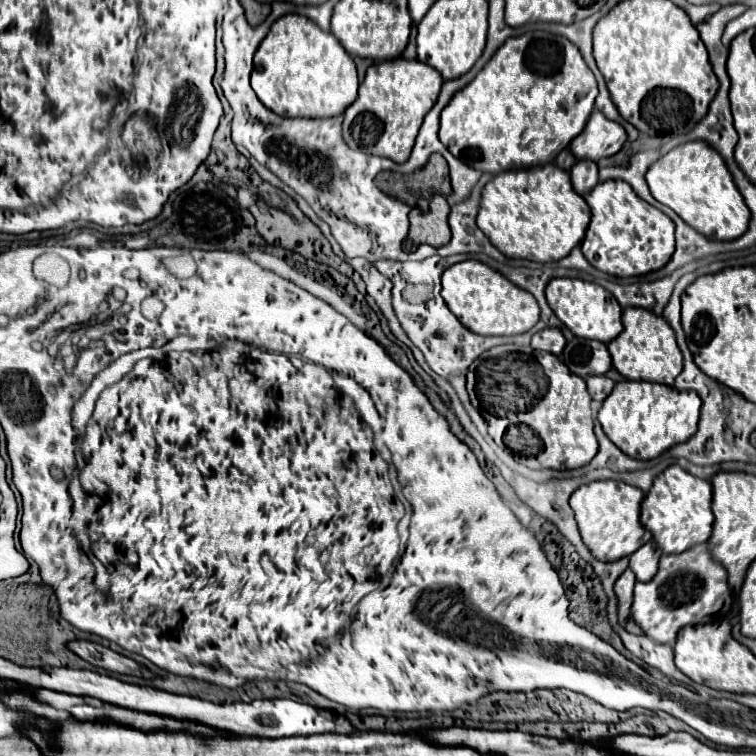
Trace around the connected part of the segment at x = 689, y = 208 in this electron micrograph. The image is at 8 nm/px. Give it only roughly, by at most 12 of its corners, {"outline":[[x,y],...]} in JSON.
{"outline":[[705,141],[647,171],[659,203],[709,239],[731,241],[751,213]]}

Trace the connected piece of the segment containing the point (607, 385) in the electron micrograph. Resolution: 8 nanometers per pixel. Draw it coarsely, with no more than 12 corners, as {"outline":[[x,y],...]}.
{"outline":[[605,375],[587,377],[587,391],[595,401],[603,401],[613,381]]}

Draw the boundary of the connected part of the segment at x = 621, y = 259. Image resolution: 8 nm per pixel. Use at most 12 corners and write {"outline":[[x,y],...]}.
{"outline":[[621,179],[583,195],[587,261],[615,277],[661,269],[675,223]]}

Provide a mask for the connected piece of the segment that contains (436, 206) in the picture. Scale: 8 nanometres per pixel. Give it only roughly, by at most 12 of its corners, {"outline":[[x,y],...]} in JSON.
{"outline":[[433,195],[427,213],[409,213],[411,243],[449,243],[451,207]]}

